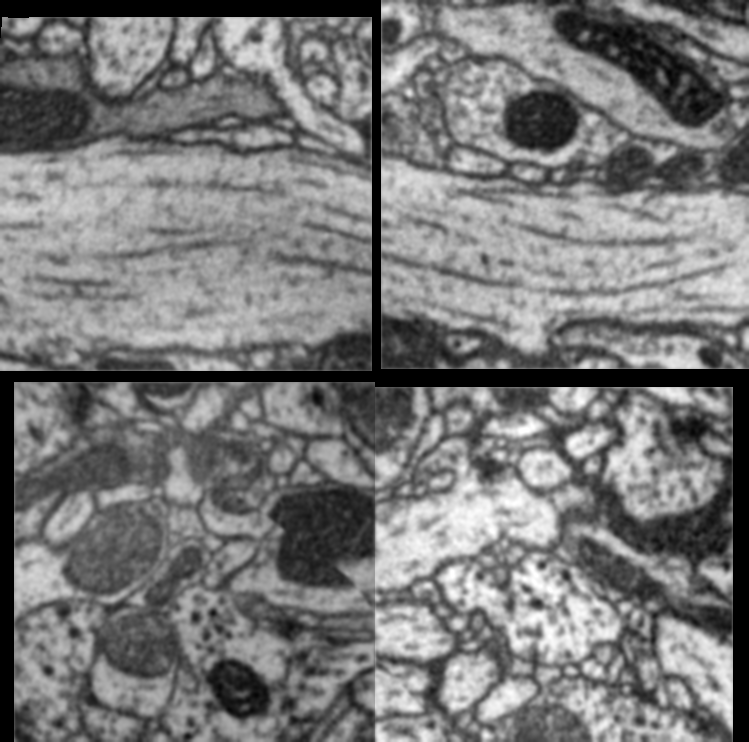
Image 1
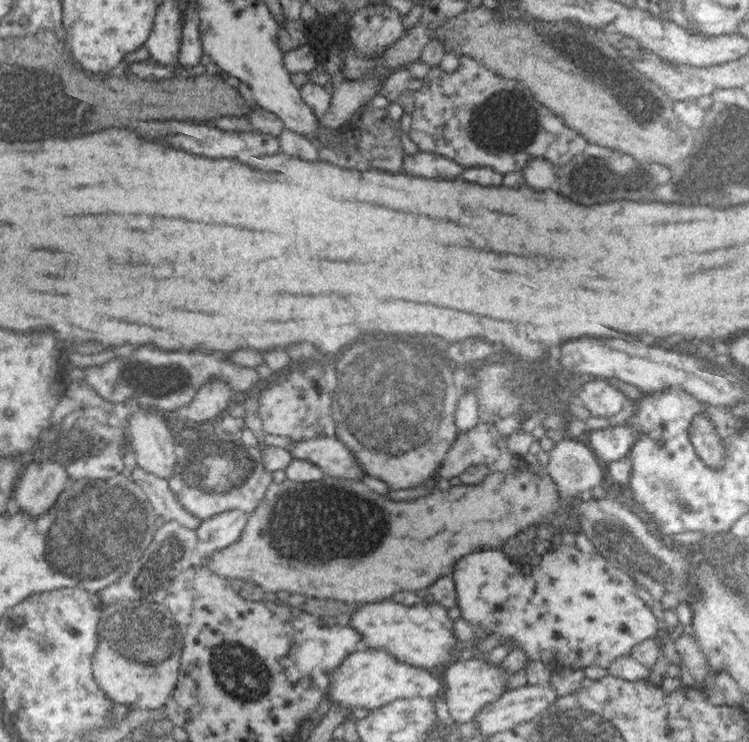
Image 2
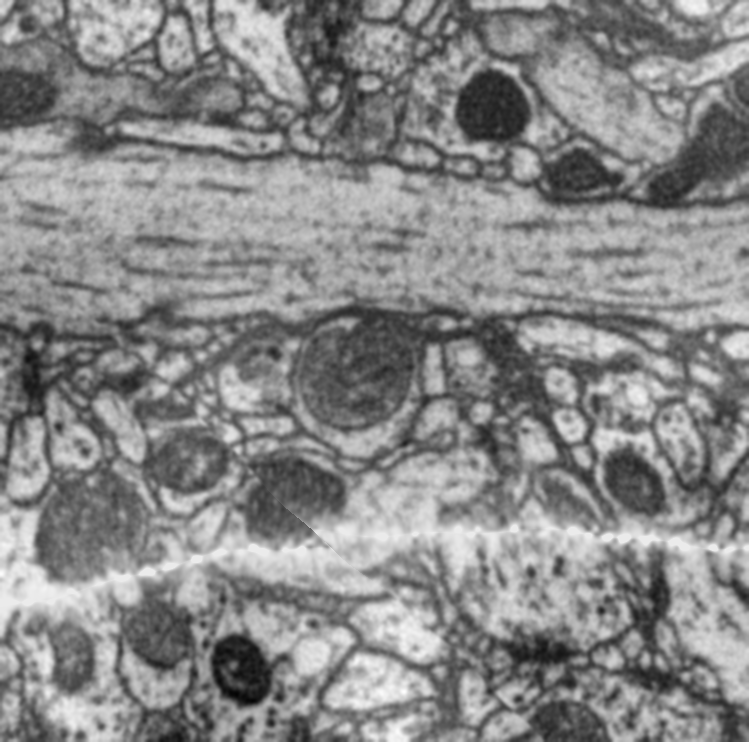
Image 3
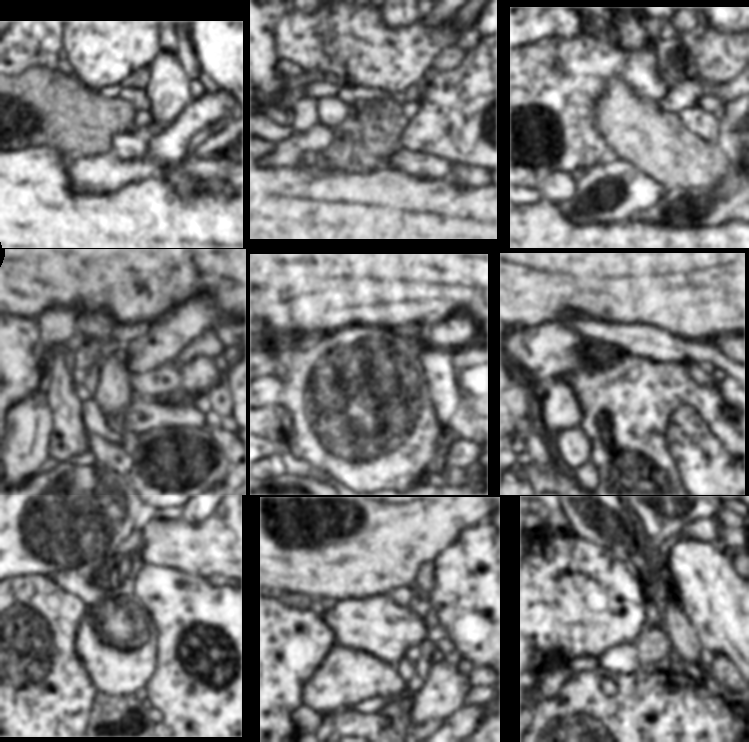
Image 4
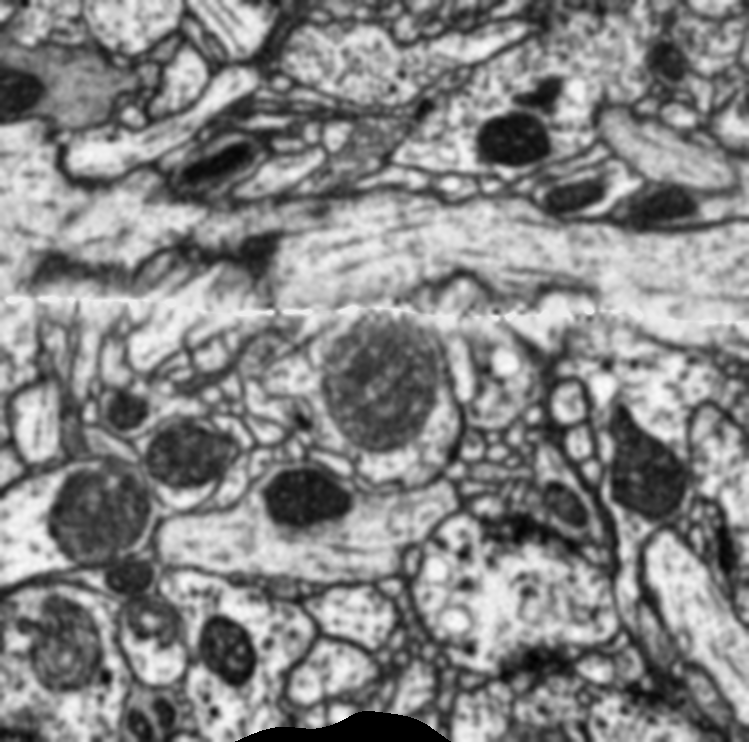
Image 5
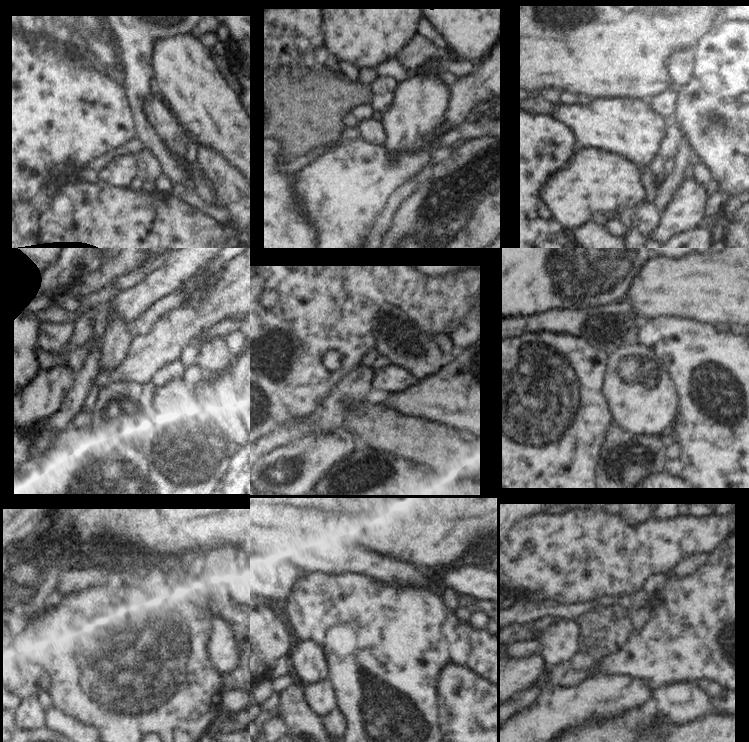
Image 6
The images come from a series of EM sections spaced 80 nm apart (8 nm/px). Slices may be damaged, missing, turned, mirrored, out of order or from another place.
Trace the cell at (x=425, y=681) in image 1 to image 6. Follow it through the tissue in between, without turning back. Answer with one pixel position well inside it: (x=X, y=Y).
(x=596, y=182)

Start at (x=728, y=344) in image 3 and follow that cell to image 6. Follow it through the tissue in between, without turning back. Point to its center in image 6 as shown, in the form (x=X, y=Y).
(x=472, y=581)

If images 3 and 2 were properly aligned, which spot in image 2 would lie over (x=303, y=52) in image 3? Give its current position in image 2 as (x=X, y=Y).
(x=288, y=63)

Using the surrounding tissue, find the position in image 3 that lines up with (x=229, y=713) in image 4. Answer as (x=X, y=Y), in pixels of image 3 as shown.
(x=256, y=725)

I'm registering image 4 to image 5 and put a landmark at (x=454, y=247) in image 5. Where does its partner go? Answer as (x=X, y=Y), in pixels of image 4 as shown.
(x=452, y=266)

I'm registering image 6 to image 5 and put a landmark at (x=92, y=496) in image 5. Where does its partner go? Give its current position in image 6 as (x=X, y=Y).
(x=99, y=489)

